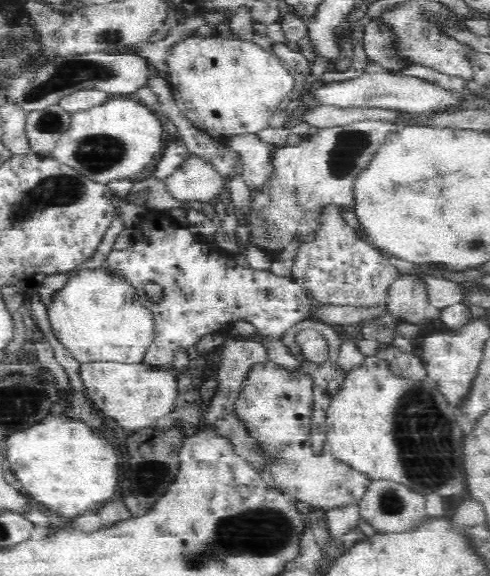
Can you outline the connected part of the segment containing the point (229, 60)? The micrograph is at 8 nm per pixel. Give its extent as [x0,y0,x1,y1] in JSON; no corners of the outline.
[167,33,294,139]

